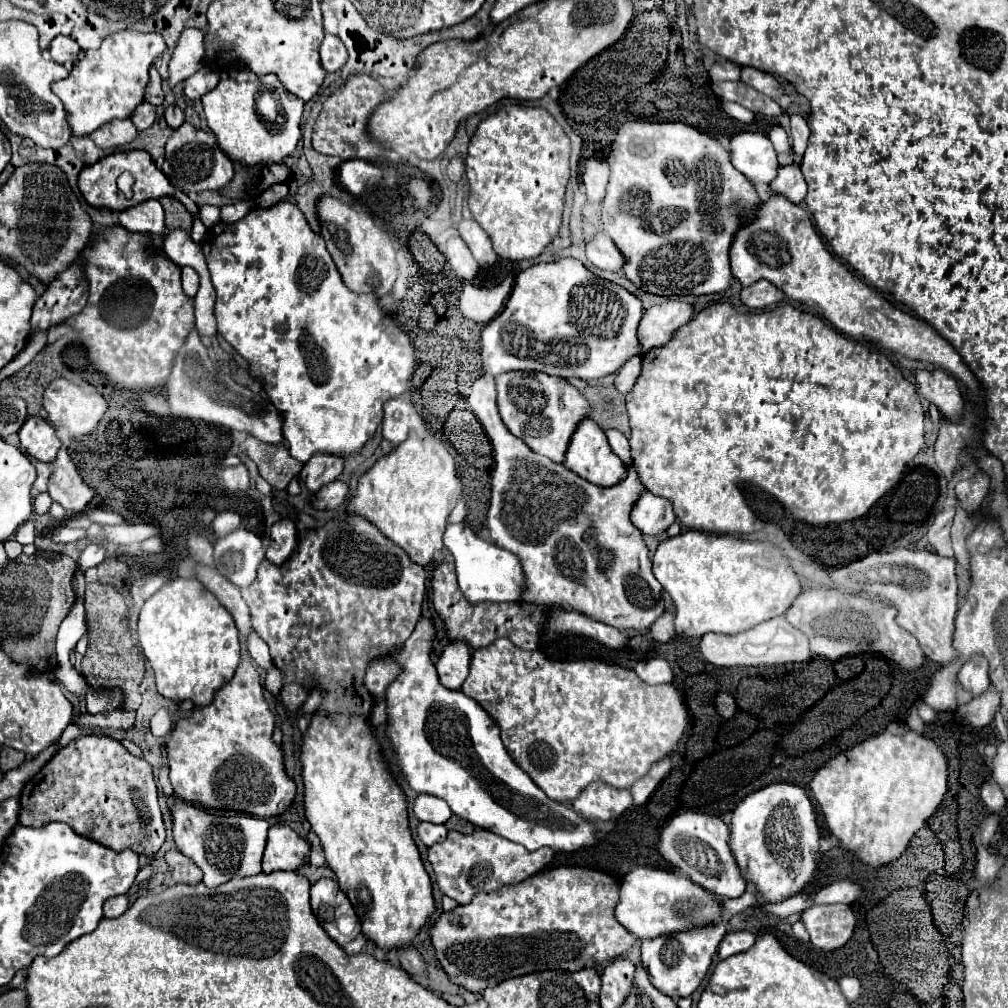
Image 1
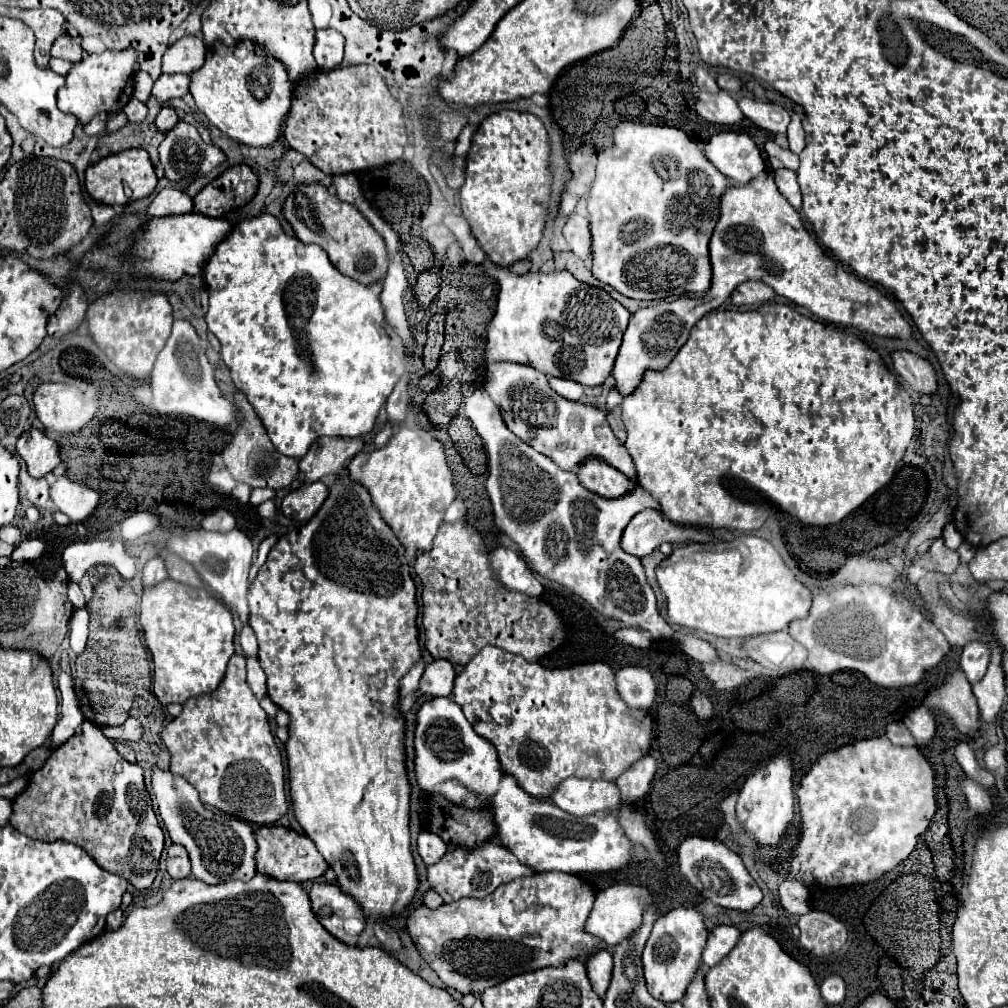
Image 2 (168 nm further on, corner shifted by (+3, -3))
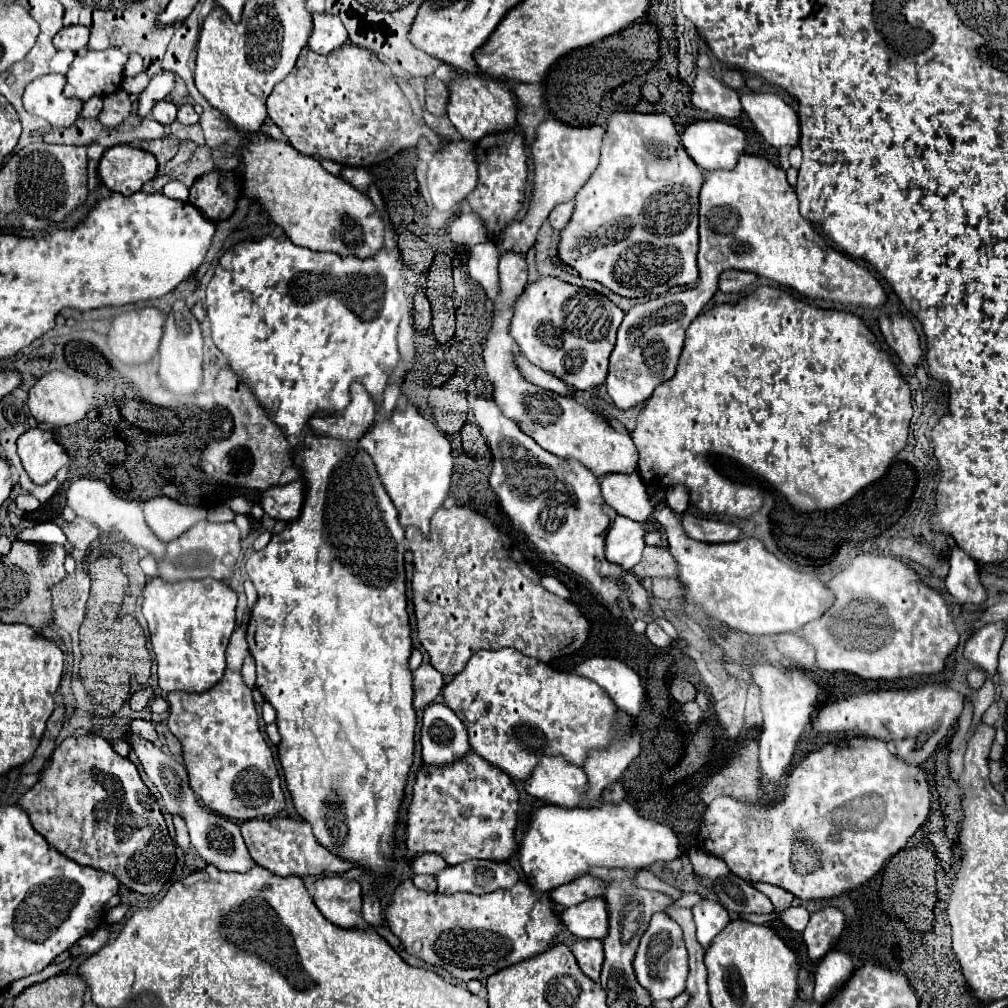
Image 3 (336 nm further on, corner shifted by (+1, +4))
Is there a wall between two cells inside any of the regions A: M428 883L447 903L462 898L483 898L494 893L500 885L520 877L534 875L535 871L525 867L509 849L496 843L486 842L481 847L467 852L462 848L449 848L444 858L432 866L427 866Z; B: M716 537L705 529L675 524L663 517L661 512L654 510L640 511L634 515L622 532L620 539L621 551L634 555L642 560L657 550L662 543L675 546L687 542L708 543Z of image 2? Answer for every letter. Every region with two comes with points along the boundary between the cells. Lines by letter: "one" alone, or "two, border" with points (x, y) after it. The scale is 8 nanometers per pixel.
A: one
B: one

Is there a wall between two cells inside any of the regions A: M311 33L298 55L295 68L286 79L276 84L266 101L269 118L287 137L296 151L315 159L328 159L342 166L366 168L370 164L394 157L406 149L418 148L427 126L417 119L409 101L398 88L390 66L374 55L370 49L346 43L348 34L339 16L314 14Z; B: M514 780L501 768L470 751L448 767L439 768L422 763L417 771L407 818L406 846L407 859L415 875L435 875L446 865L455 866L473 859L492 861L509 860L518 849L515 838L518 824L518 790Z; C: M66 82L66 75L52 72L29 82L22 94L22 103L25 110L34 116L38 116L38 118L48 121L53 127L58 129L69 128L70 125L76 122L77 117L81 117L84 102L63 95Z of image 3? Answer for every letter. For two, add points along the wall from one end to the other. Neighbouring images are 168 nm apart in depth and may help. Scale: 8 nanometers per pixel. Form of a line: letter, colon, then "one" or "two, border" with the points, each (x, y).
A: two, border (347, 44), (327, 54), (317, 53), (307, 46)
B: two, border (409, 859), (420, 852), (435, 851), (447, 864)
C: one

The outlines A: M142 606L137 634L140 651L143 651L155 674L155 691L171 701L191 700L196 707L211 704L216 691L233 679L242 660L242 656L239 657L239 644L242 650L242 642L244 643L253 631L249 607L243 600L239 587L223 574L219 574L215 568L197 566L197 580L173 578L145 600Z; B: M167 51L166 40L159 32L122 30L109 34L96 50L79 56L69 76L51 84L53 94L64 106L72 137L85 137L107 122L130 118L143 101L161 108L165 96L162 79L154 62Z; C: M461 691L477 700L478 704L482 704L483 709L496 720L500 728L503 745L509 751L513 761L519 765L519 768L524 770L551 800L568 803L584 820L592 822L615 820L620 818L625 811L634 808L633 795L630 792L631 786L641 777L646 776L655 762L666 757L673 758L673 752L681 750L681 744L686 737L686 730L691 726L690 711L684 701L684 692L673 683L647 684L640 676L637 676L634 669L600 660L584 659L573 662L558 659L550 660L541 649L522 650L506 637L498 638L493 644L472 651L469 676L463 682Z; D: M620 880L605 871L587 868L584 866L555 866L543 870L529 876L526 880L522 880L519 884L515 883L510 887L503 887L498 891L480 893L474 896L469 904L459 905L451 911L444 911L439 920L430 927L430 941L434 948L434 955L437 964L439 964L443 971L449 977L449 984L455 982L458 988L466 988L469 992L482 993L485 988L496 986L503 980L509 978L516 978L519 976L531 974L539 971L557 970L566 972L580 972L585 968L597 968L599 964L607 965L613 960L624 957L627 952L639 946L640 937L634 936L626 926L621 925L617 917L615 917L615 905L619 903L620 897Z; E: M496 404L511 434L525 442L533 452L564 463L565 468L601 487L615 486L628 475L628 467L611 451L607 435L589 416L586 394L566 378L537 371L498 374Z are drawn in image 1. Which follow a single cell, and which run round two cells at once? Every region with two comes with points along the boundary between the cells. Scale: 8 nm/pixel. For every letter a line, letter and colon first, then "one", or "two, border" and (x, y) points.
A: two, border (197, 580), (230, 613), (241, 642)
B: two, border (153, 65), (148, 69), (149, 78), (144, 91), (145, 100)
C: two, border (629, 789), (612, 787), (604, 782), (594, 781), (568, 803)
D: one
E: two, border (588, 417), (581, 419), (574, 427), (564, 454), (564, 462)

